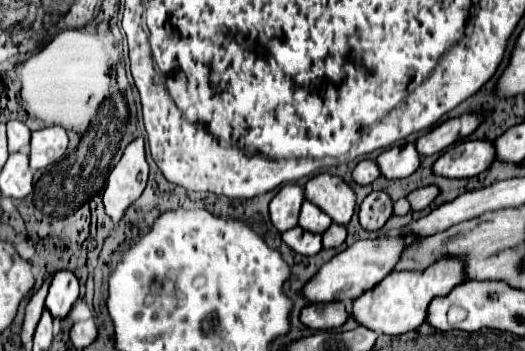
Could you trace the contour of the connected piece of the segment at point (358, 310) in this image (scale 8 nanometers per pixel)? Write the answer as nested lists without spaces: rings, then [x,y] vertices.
[[[444,255],[424,271],[394,271],[382,279],[376,287],[360,295],[352,305],[352,315],[356,321],[372,331],[386,335],[402,335],[418,329],[426,321],[428,305],[434,297],[448,295],[456,285],[464,283],[464,261],[454,255]]]

